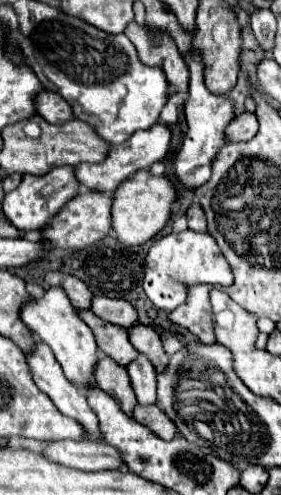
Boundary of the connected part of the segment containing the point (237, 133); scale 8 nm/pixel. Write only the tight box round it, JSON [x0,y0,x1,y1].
[225,113,259,143]

